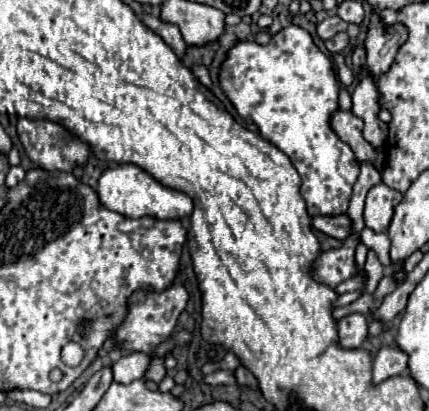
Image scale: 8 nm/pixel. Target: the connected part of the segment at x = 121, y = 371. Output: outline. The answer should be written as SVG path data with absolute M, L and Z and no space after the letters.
M131 352L113 364L113 378L121 384L129 384L133 380L139 380L145 376L149 362L151 362L149 354Z

